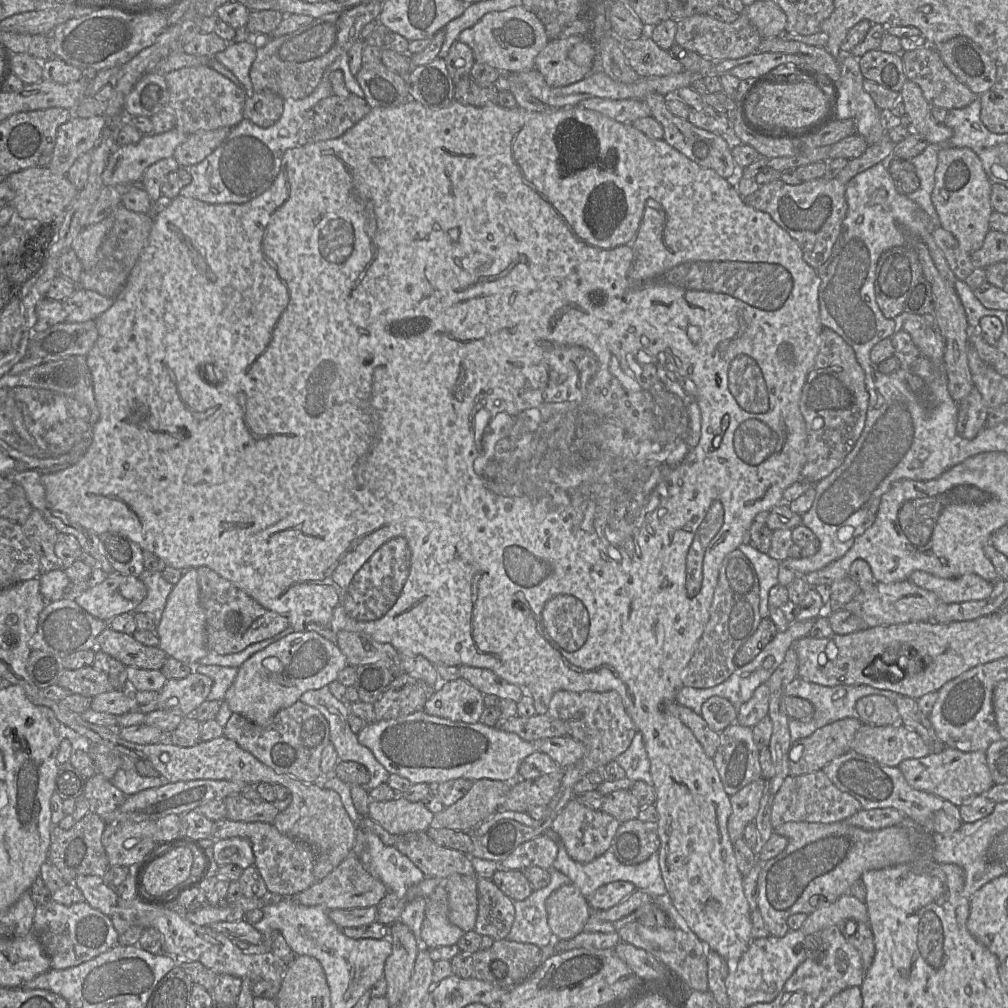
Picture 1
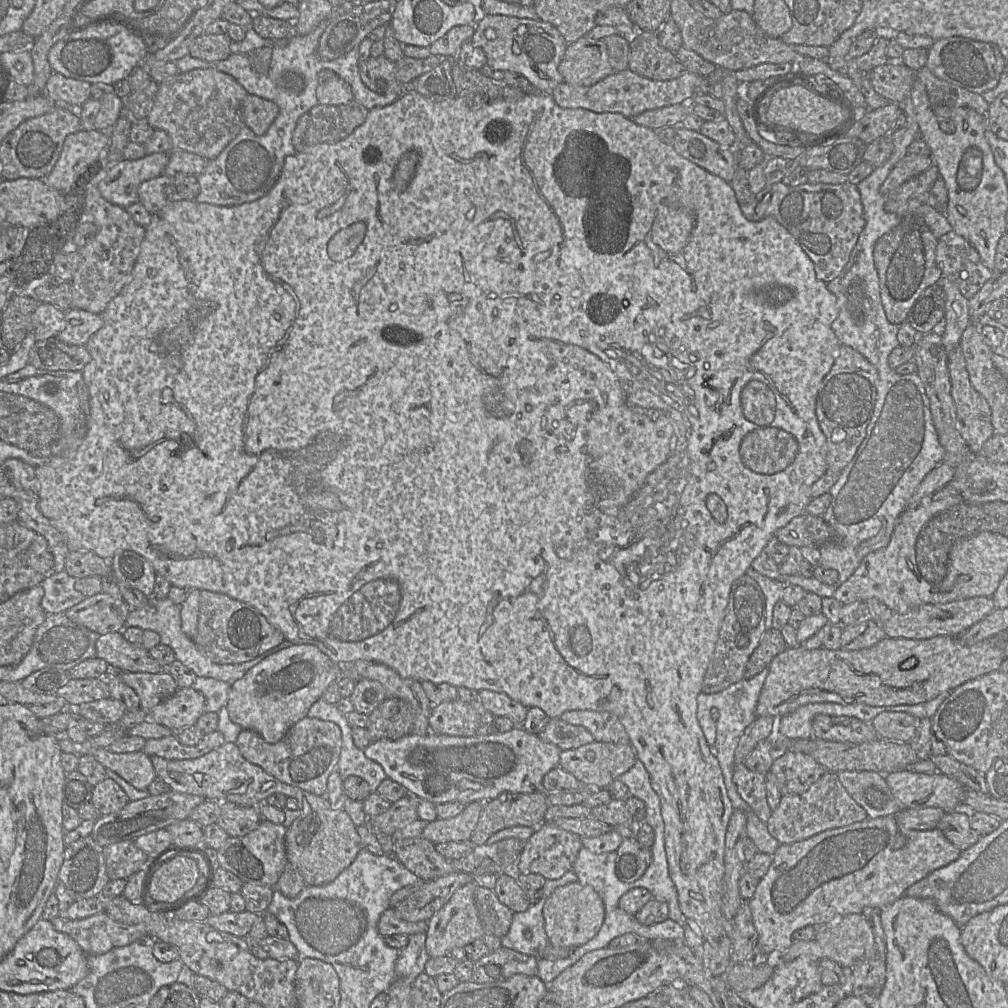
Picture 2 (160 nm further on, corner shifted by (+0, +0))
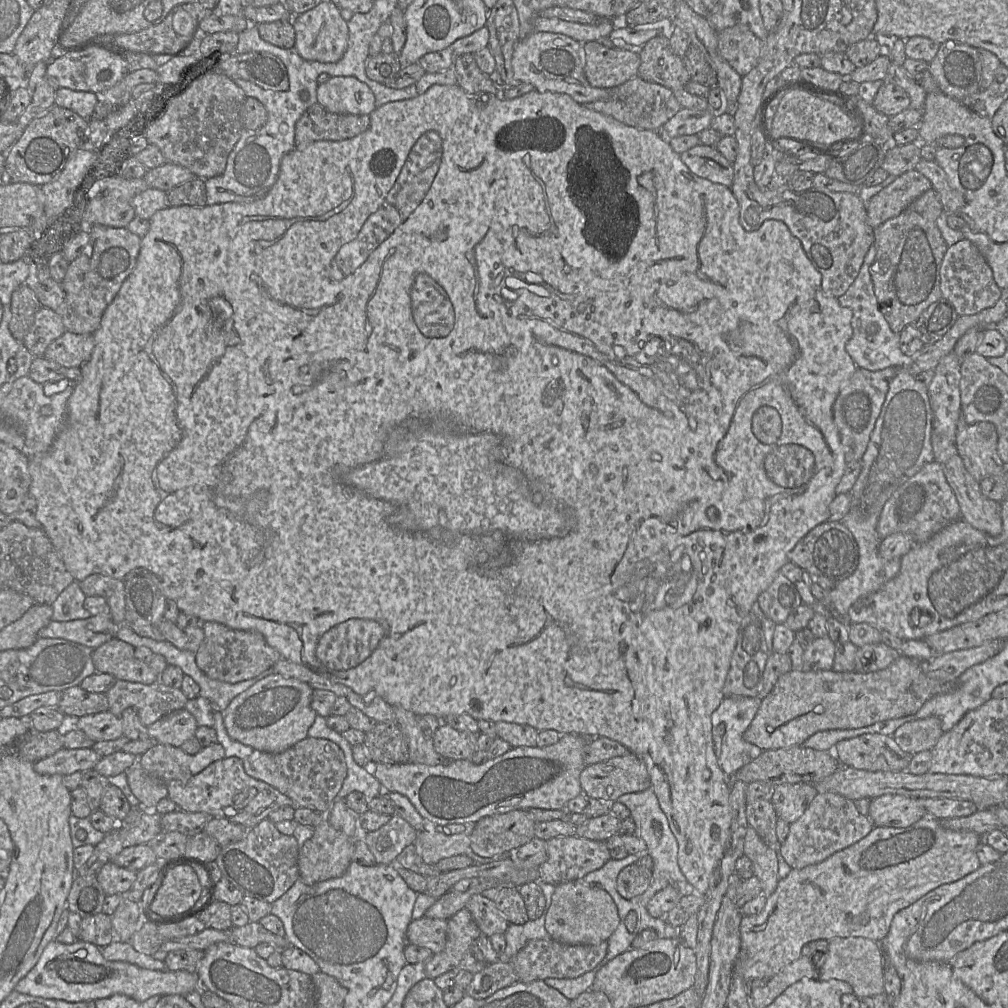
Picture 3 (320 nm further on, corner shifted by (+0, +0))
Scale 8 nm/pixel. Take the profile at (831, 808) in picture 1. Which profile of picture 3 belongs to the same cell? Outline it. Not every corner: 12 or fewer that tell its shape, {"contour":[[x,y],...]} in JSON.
{"contour":[[817,793],[779,853],[802,869],[872,828],[853,801]]}

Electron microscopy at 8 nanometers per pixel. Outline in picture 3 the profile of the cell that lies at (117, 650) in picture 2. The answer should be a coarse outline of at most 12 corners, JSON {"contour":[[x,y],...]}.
{"contour":[[112,638],[92,651],[96,672],[146,685],[158,681],[135,648]]}

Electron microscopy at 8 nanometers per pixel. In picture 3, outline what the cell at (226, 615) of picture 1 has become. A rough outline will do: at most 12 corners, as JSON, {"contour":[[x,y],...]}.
{"contour":[[204,622],[198,668],[231,684],[282,658],[260,633]]}

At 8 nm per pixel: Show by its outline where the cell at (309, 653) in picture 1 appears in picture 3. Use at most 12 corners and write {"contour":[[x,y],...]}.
{"contour":[[270,674],[225,712],[229,737],[279,754],[308,737],[313,689]]}

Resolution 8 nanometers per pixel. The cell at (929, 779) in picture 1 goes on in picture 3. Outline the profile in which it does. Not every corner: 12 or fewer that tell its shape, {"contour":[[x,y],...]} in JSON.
{"contour":[[922,799],[871,800],[873,826],[905,828],[926,815]]}

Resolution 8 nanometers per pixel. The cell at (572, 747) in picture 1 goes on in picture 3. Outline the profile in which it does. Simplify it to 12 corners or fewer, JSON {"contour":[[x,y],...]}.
{"contour":[[632,752],[586,765],[583,792],[605,803],[651,787]]}

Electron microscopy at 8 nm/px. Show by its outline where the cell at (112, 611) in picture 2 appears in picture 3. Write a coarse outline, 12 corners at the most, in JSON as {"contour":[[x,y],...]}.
{"contour":[[111,616],[52,620],[38,637],[94,650],[115,638]]}

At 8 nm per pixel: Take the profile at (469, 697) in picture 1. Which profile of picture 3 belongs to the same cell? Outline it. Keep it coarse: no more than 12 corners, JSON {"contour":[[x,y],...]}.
{"contour":[[443,721],[434,748],[447,760],[470,760],[479,734]]}

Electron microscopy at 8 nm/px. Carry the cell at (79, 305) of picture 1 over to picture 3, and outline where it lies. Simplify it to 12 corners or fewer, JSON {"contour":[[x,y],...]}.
{"contour":[[65,331],[44,357],[81,367],[94,348],[93,334]]}

